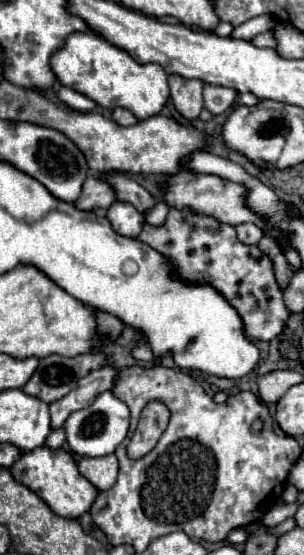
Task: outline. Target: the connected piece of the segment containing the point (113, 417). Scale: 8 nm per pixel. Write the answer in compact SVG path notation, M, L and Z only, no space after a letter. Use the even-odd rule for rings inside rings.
M103 392L89 408L73 412L65 422L67 444L77 456L107 456L125 440L129 430L129 408L113 392Z

